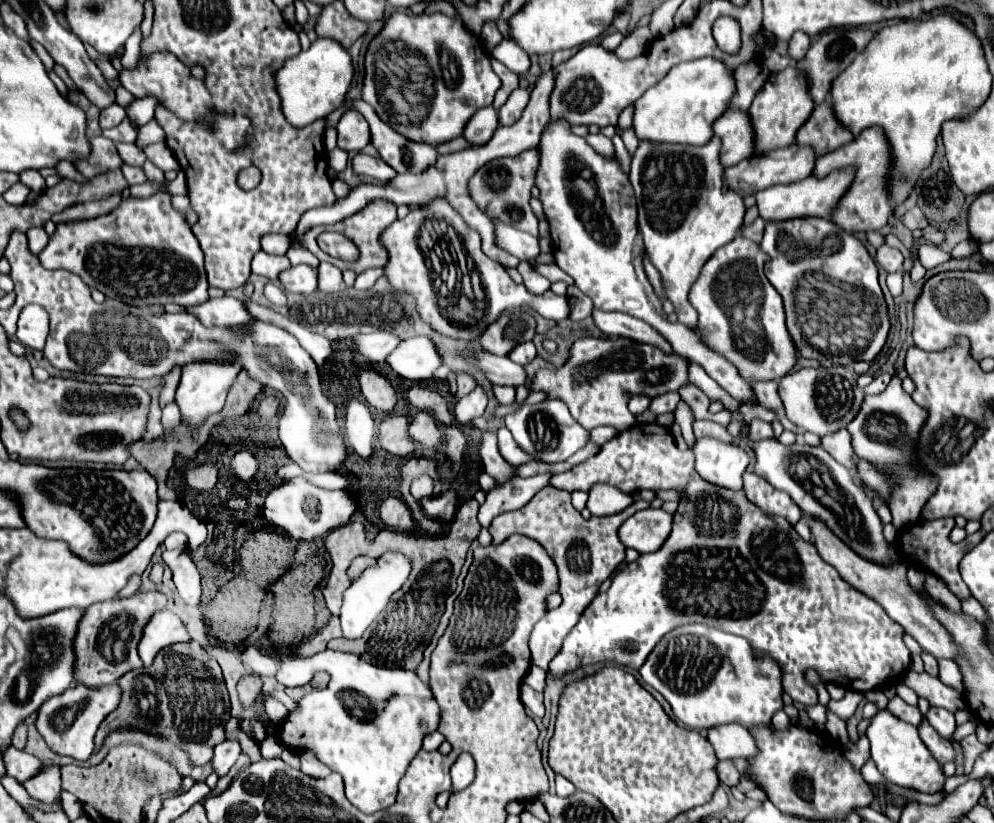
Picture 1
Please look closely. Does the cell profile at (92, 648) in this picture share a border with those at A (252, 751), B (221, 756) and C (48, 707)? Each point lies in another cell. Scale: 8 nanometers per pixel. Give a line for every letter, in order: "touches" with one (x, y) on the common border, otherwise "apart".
A: touches (127, 672)
B: apart
C: touches (95, 687)

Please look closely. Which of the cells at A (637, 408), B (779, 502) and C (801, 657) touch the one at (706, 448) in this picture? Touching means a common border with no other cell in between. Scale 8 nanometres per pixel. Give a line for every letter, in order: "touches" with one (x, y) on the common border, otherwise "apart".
A: apart
B: touches (742, 478)
C: touches (708, 481)

